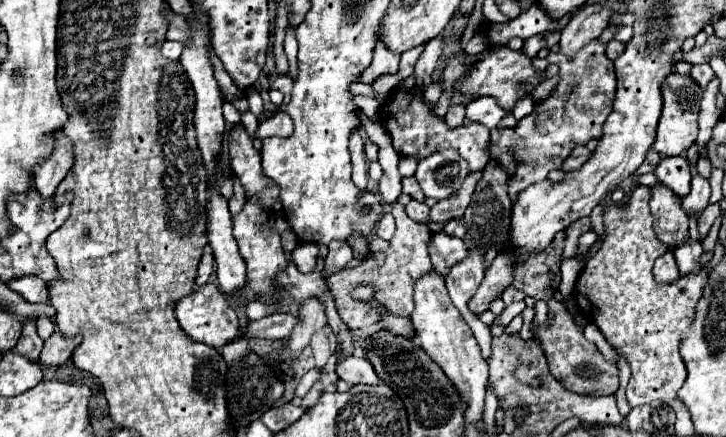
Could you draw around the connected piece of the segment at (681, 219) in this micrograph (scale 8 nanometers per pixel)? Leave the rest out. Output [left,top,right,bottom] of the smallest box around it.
[650,185,688,249]

